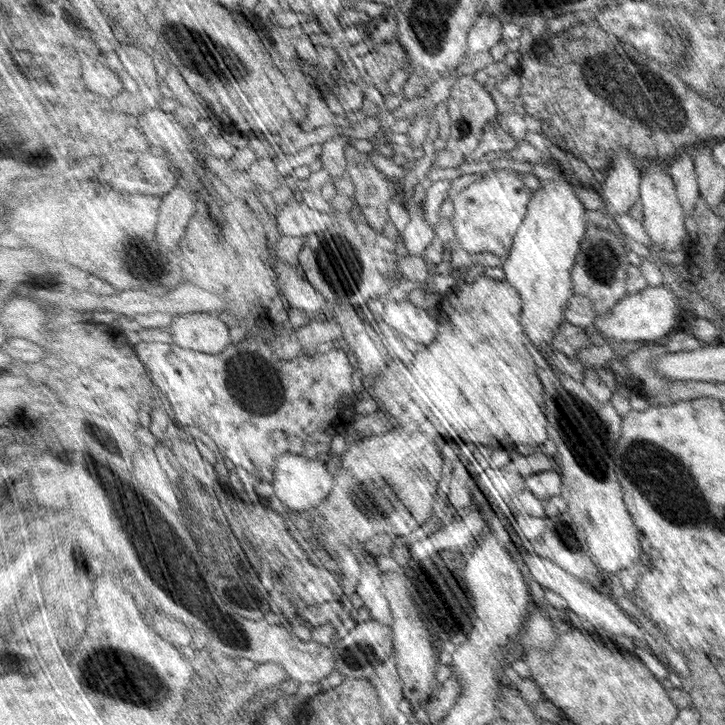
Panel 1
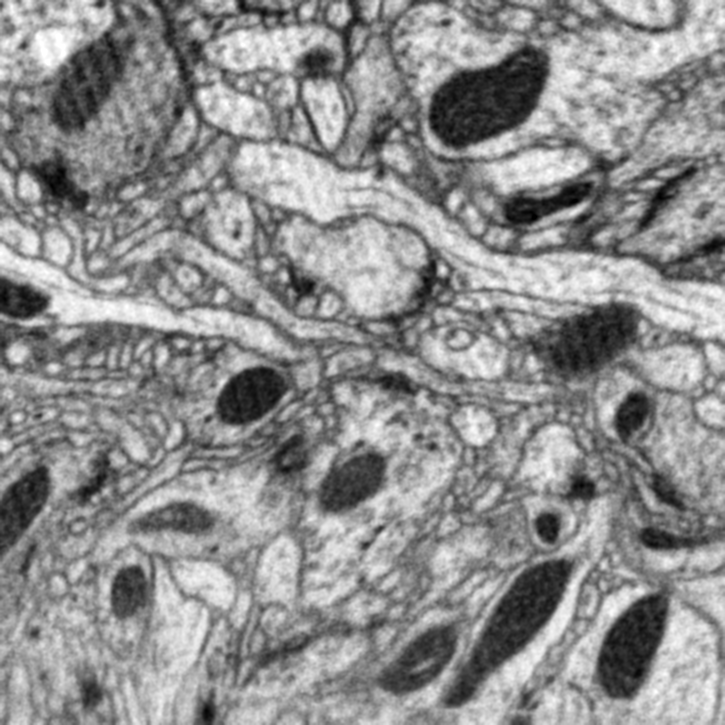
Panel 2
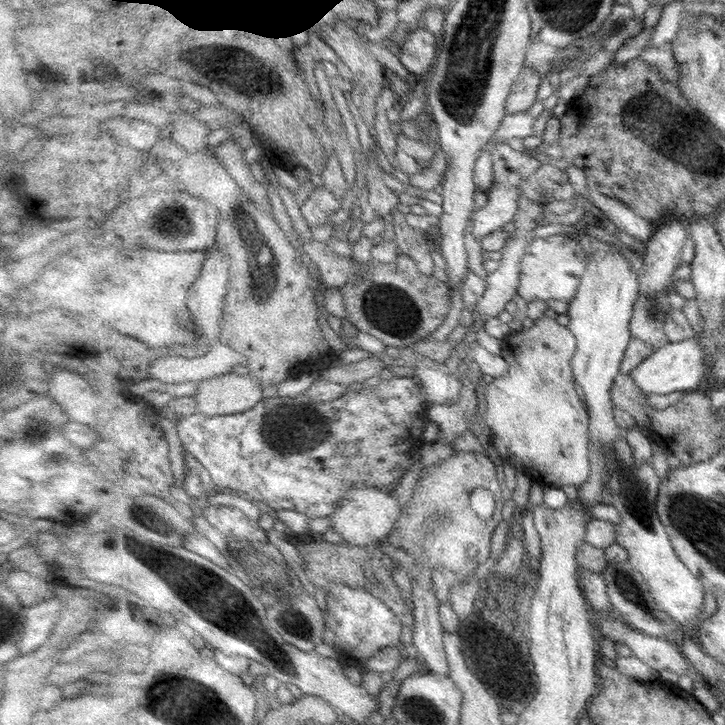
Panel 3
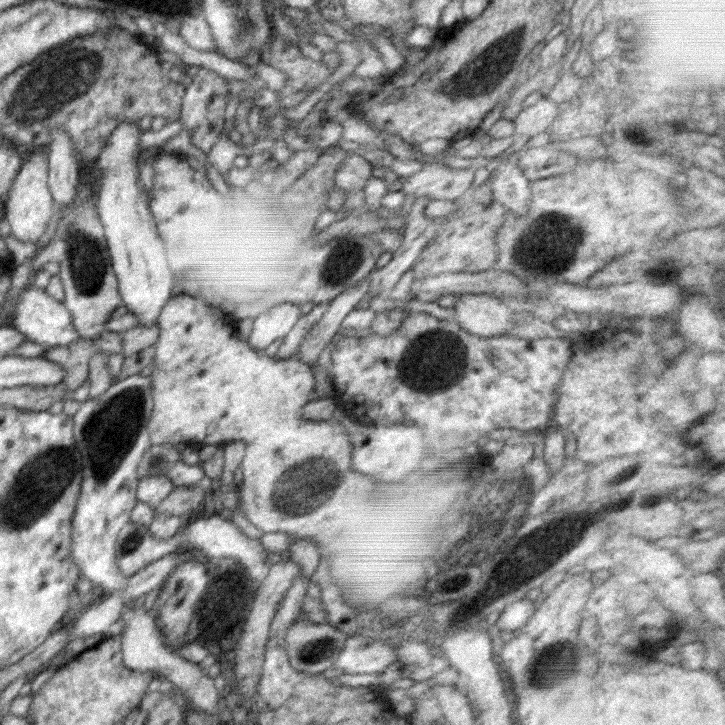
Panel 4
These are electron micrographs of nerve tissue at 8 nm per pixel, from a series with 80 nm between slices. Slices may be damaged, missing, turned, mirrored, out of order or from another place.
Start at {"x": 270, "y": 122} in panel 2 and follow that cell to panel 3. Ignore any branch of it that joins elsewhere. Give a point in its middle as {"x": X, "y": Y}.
{"x": 663, "y": 258}

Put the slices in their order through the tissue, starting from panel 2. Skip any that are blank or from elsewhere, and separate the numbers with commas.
2, 3, 1, 4

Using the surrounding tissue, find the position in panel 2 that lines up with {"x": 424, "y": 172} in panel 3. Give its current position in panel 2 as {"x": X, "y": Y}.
{"x": 106, "y": 340}

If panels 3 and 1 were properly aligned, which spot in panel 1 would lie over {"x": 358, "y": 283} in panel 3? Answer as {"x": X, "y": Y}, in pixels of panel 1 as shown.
{"x": 309, "y": 232}

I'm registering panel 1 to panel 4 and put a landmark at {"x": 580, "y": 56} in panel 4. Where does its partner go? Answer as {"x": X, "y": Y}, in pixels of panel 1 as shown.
{"x": 102, "y": 72}

